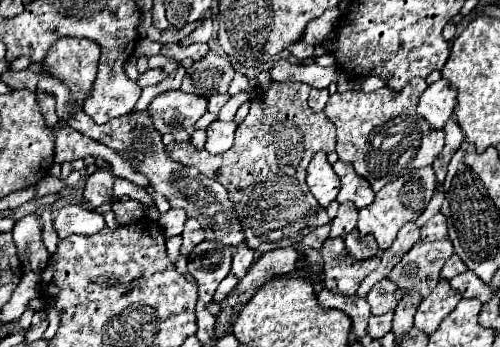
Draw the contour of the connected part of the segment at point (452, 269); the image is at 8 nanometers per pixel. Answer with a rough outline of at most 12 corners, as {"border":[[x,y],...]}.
{"border":[[458,254],[446,260],[440,278],[452,280],[466,272]]}

